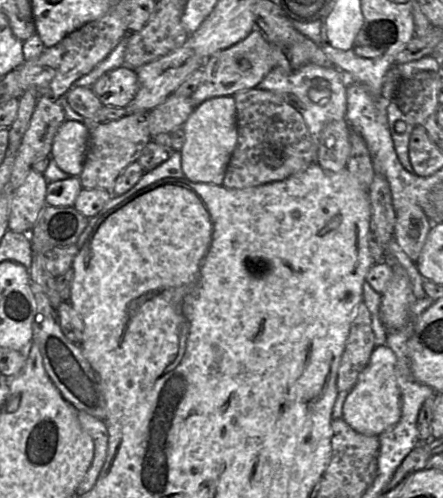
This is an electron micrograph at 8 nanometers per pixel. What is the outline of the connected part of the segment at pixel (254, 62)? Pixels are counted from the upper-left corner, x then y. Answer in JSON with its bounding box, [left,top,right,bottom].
[190,29,275,108]

